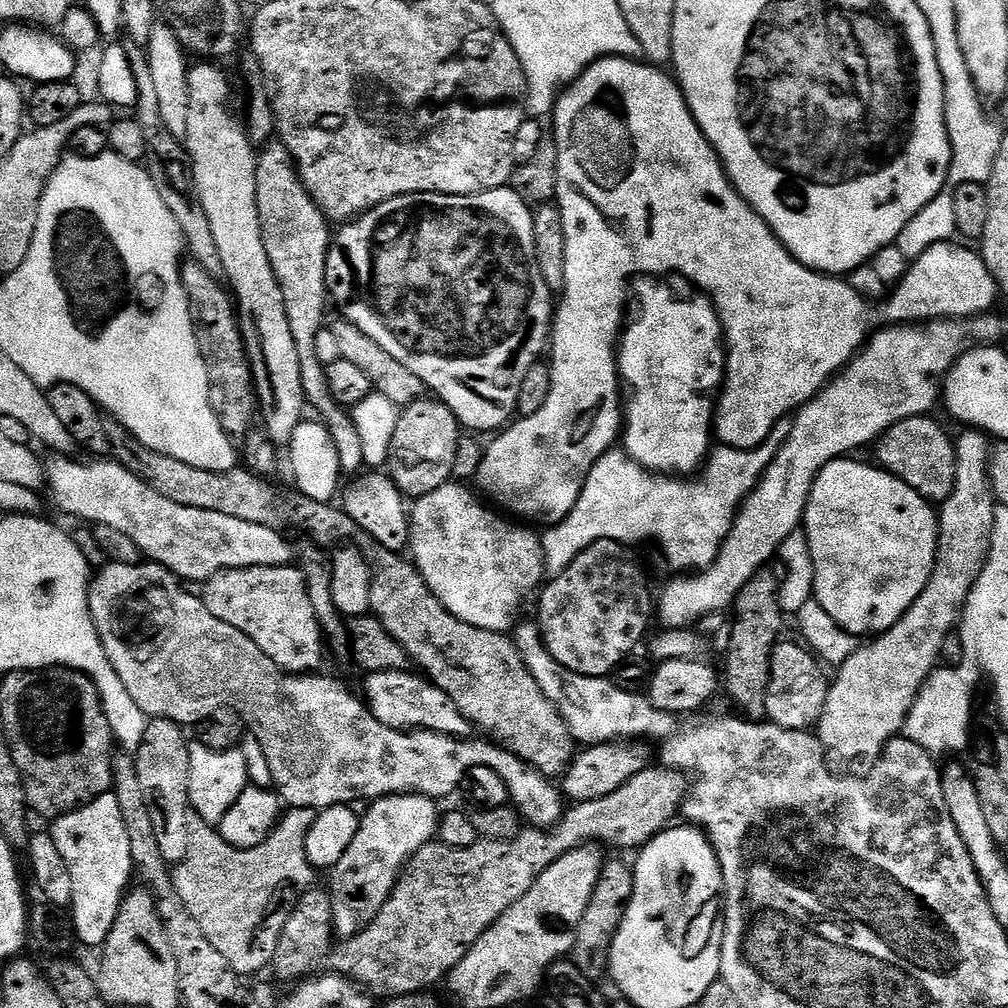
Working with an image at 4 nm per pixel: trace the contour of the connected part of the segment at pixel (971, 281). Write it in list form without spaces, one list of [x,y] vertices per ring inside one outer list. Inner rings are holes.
[[[956,243],[935,244],[911,261],[908,273],[891,289],[892,297],[890,292],[880,308],[885,325],[911,326],[930,320],[982,316],[993,311],[998,289],[986,262],[979,251],[971,252]]]

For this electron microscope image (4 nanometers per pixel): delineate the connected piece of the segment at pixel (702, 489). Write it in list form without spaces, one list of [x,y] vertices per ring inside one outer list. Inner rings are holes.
[[[785,418],[779,420],[774,426],[774,430],[768,435],[768,440],[765,444],[759,444],[756,448],[729,448],[727,446],[716,446],[708,453],[707,461],[703,468],[700,469],[695,478],[677,478],[674,476],[665,476],[663,474],[653,474],[648,469],[642,467],[638,462],[634,462],[628,456],[628,453],[623,450],[613,450],[607,452],[602,458],[598,458],[598,462],[590,470],[590,474],[584,483],[582,494],[578,498],[578,502],[574,506],[574,510],[570,510],[570,514],[560,524],[553,524],[547,529],[548,533],[543,533],[544,541],[544,566],[549,577],[558,576],[562,570],[566,570],[566,566],[570,566],[570,562],[574,562],[574,558],[578,558],[578,554],[582,554],[582,550],[586,550],[594,542],[599,540],[618,540],[623,541],[625,538],[627,543],[632,546],[637,546],[643,540],[653,540],[660,547],[662,555],[668,559],[668,564],[673,568],[673,573],[676,574],[695,574],[709,568],[712,563],[718,558],[720,547],[728,539],[728,535],[732,533],[732,526],[736,523],[736,514],[740,511],[741,504],[751,492],[756,489],[756,484],[764,477],[765,470],[770,466],[770,462],[774,462],[774,458],[778,454],[778,450],[782,450],[782,446],[786,442],[786,438],[790,438],[790,430],[792,429],[792,420]]]

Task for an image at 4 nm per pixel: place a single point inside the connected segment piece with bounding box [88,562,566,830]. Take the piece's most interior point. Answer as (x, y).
(325, 747)

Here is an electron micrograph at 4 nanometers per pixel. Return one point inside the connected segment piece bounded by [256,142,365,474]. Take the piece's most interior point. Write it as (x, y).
(295, 231)

